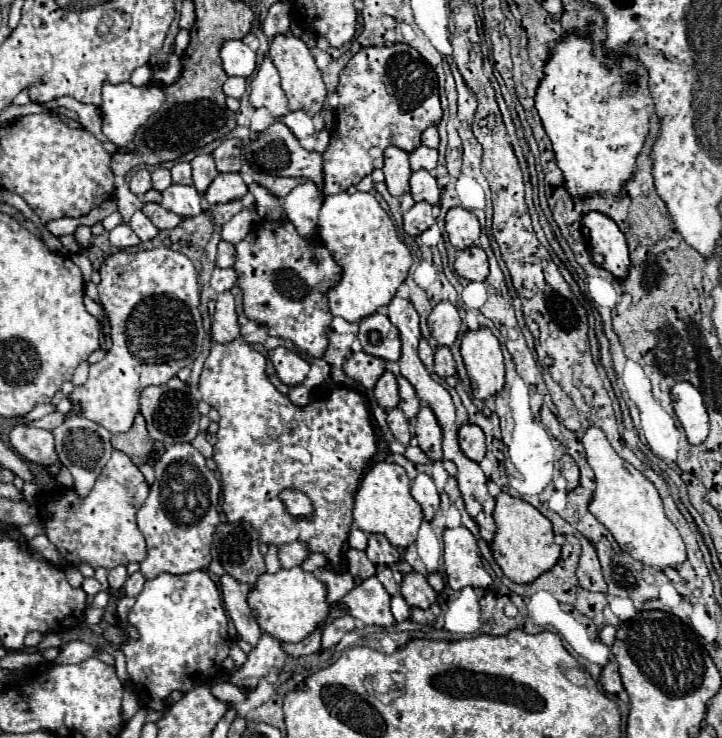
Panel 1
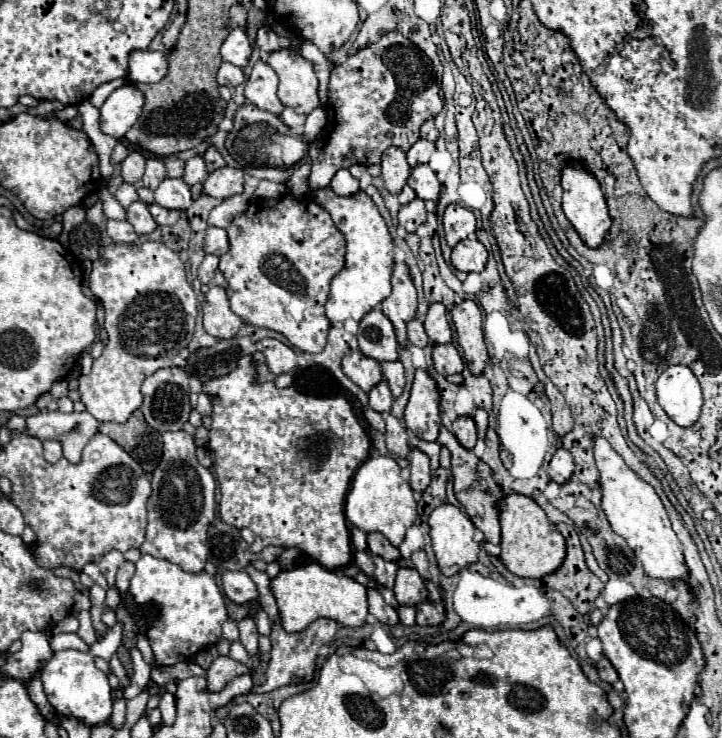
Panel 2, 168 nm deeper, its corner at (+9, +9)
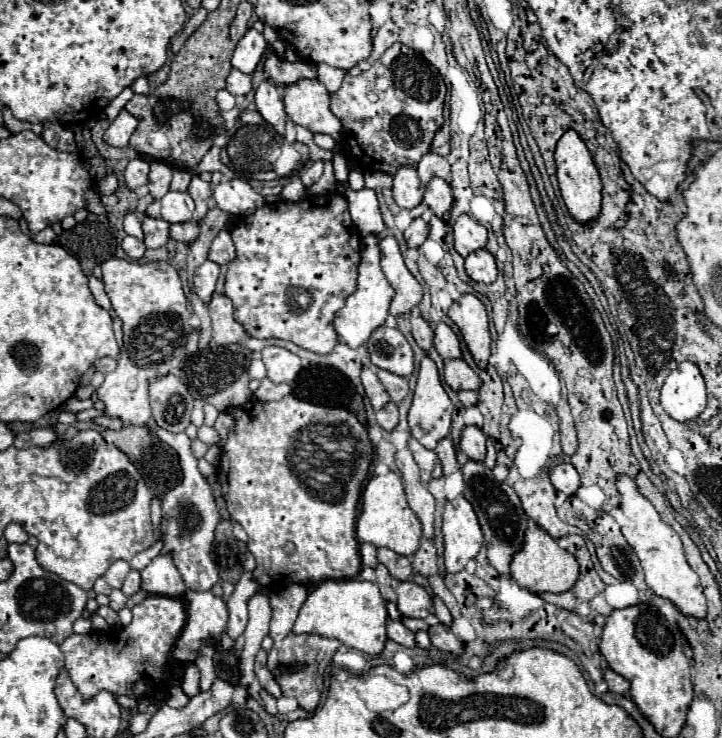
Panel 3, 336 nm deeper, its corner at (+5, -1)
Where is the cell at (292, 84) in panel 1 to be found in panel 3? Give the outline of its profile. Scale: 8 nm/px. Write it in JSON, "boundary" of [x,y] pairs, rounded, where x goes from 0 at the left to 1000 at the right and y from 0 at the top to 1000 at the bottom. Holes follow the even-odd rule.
{"boundary":[[[414,108],[392,117],[398,157],[431,179],[447,179],[472,190],[472,165],[456,149],[456,125],[445,108]]]}

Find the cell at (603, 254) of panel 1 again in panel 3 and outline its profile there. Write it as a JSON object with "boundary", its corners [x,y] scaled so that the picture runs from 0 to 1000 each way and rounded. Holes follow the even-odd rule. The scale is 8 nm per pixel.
{"boundary":[[[783,179],[783,184],[771,192],[769,203],[769,220],[771,220],[771,244],[774,244],[774,257],[780,266],[780,274],[791,290],[791,295],[802,304],[816,304],[824,301],[832,290],[832,241],[830,233],[821,222],[821,214],[807,195],[807,190],[799,184],[799,179]]]}

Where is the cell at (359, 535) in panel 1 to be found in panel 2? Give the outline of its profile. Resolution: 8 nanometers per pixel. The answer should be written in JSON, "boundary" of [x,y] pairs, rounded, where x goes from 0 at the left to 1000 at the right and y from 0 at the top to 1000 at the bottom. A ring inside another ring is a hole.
{"boundary":[[[486,715],[486,732],[489,732],[489,740],[492,745],[503,745],[508,748],[508,724],[497,715]]]}

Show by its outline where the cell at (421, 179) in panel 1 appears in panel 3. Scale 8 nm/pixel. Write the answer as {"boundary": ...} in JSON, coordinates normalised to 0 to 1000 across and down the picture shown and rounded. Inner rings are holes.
{"boundary":[[[597,241],[597,247],[589,255],[589,266],[586,274],[611,295],[616,285],[625,282],[627,266],[625,266],[625,252],[611,244],[611,241]]]}

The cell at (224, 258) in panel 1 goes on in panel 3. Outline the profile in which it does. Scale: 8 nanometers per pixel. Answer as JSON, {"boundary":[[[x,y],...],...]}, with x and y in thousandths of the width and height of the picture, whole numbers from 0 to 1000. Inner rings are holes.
{"boundary":[[[306,312],[289,339],[289,352],[298,358],[317,358],[325,350],[325,333],[320,328],[320,320],[314,312]]]}

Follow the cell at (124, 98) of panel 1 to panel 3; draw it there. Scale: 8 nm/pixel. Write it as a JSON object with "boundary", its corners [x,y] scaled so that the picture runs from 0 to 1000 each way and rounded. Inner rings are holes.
{"boundary":[[[170,146],[170,149],[165,152],[165,157],[151,168],[151,173],[145,176],[145,184],[143,184],[143,187],[145,187],[148,195],[170,201],[170,198],[179,195],[179,187],[181,187],[181,182],[187,179],[190,168],[193,168],[193,163]]]}

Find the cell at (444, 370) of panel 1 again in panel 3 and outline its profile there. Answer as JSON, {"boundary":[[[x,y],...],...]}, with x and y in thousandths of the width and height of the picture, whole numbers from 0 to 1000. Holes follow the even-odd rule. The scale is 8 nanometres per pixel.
{"boundary":[[[630,485],[630,488],[616,488],[616,501],[614,501],[616,518],[630,528],[661,528],[666,523],[663,509],[647,496],[644,488]]]}

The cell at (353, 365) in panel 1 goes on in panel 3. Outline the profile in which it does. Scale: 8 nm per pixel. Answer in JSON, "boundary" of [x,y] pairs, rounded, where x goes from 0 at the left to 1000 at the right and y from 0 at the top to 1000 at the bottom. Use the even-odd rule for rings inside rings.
{"boundary":[[[503,499],[503,504],[500,504],[500,518],[503,518],[503,526],[506,526],[508,539],[514,542],[517,556],[525,556],[525,553],[530,553],[530,550],[539,545],[536,528],[530,526],[528,515],[522,512],[522,507],[519,507],[514,499]]]}

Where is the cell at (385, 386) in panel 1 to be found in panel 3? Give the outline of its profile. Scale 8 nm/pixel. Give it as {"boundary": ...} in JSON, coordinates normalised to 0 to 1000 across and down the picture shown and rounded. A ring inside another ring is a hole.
{"boundary":[[[536,545],[525,558],[522,558],[522,575],[533,583],[544,583],[550,577],[550,547]]]}

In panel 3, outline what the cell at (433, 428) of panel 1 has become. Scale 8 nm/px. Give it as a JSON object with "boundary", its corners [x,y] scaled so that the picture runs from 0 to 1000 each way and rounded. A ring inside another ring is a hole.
{"boundary":[[[589,482],[586,491],[583,491],[583,499],[580,499],[578,526],[575,526],[572,547],[569,547],[569,556],[566,556],[569,591],[578,593],[589,607],[600,610],[605,604],[605,599],[622,588],[622,580],[625,580],[625,558],[627,558],[627,545],[622,542],[619,531],[611,523],[605,496],[602,496],[602,491],[597,485]]]}

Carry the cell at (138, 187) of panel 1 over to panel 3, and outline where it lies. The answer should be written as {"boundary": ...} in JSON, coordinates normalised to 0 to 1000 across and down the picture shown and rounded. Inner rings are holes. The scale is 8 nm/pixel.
{"boundary":[[[201,214],[179,217],[176,230],[173,230],[173,249],[179,257],[187,257],[204,249],[204,238],[206,238],[206,220]]]}

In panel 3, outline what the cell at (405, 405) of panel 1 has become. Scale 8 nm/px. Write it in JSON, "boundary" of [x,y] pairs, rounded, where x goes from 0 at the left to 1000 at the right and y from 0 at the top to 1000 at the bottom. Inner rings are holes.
{"boundary":[[[525,501],[522,509],[525,509],[528,520],[533,523],[533,528],[539,531],[539,537],[542,537],[544,545],[555,545],[555,542],[564,537],[564,531],[566,531],[564,512],[550,509],[550,507],[544,507],[544,504],[536,504],[536,501]]]}

